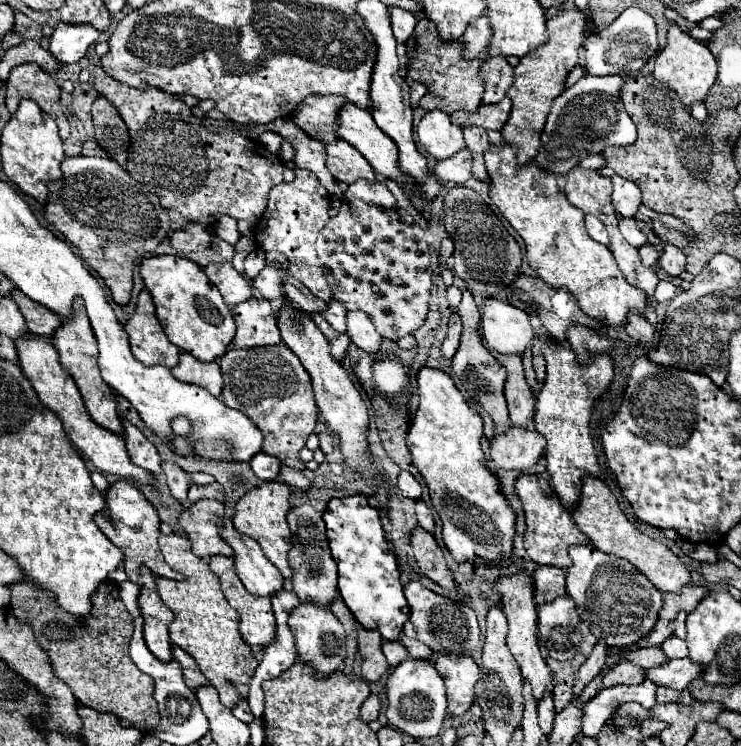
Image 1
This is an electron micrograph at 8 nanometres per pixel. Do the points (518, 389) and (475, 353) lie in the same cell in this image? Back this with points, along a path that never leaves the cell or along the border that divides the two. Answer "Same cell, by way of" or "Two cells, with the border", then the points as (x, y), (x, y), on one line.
Two cells, with the border (498, 356), (502, 366), (507, 370), (504, 396), (506, 397), (510, 425)

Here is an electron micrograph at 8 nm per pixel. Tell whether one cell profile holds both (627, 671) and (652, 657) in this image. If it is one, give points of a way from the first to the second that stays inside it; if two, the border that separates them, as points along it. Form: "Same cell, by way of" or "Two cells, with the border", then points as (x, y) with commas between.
Two cells, with the border (621, 661), (632, 661), (633, 663), (635, 663), (635, 665), (641, 666), (645, 669)

